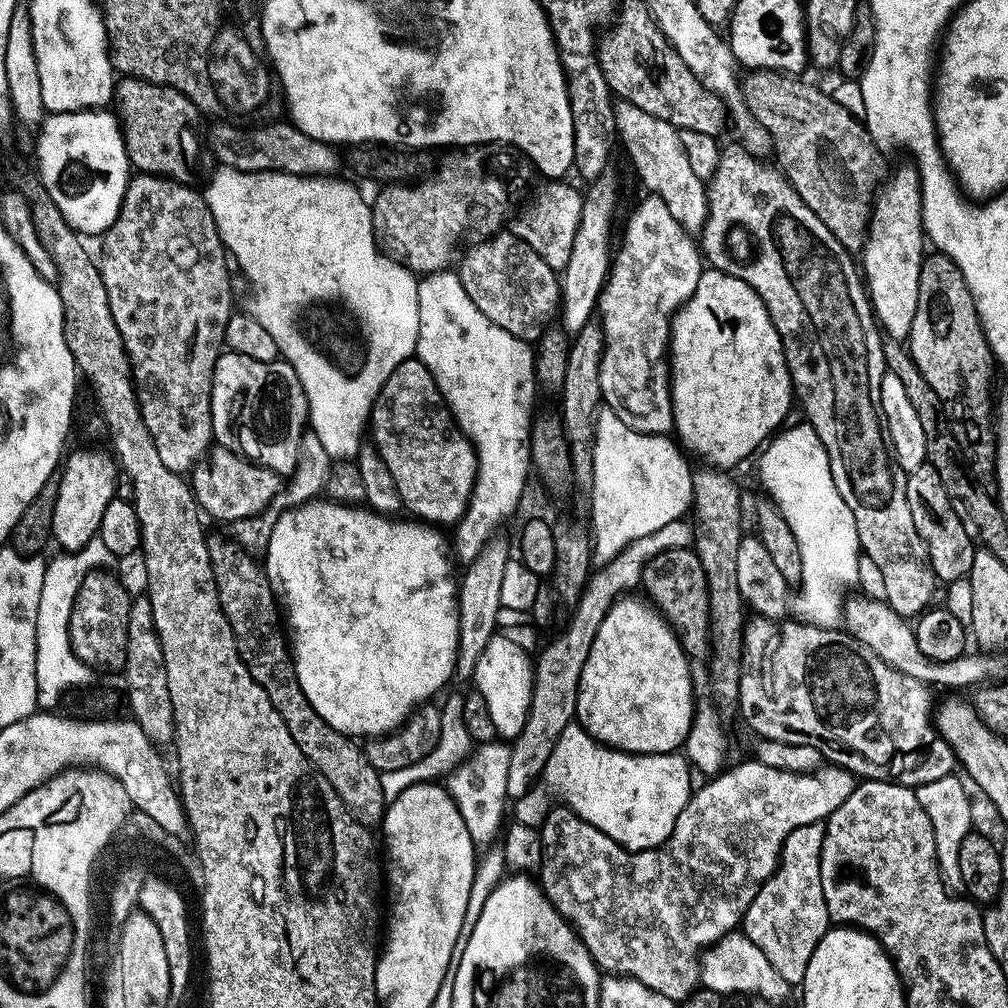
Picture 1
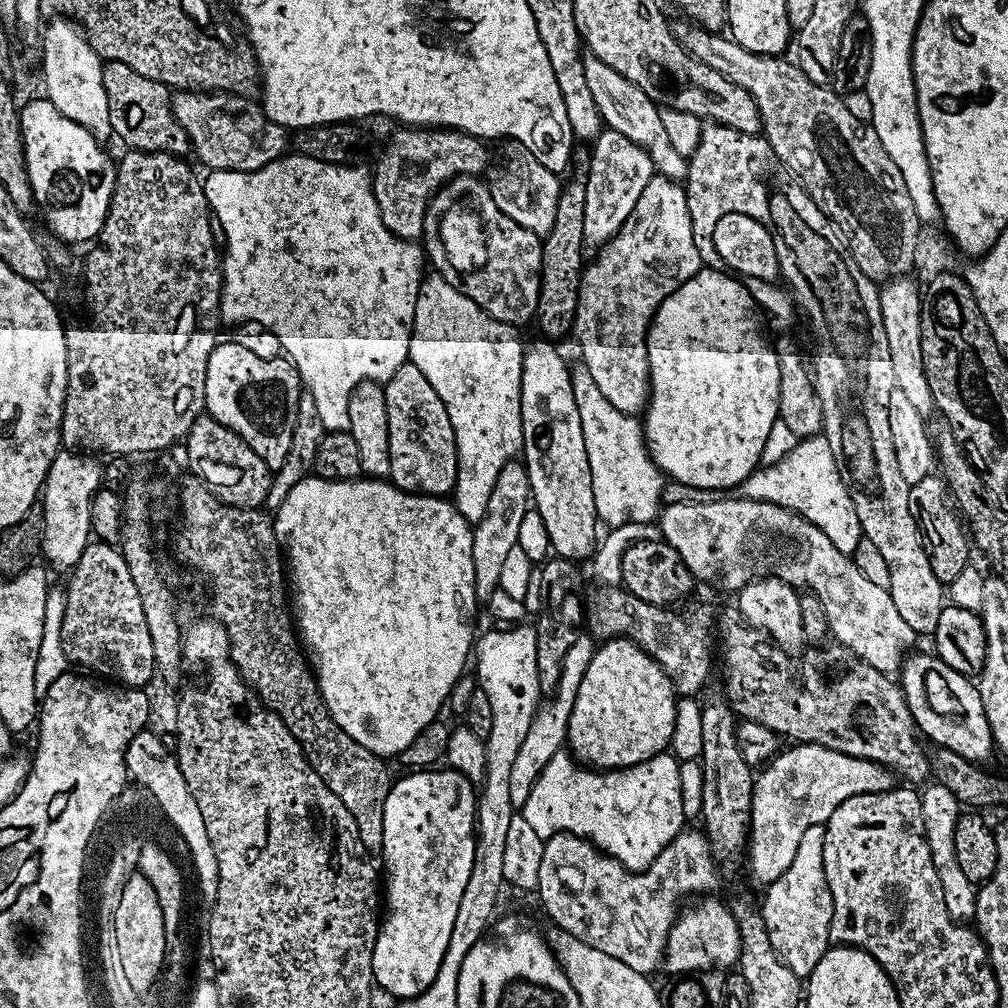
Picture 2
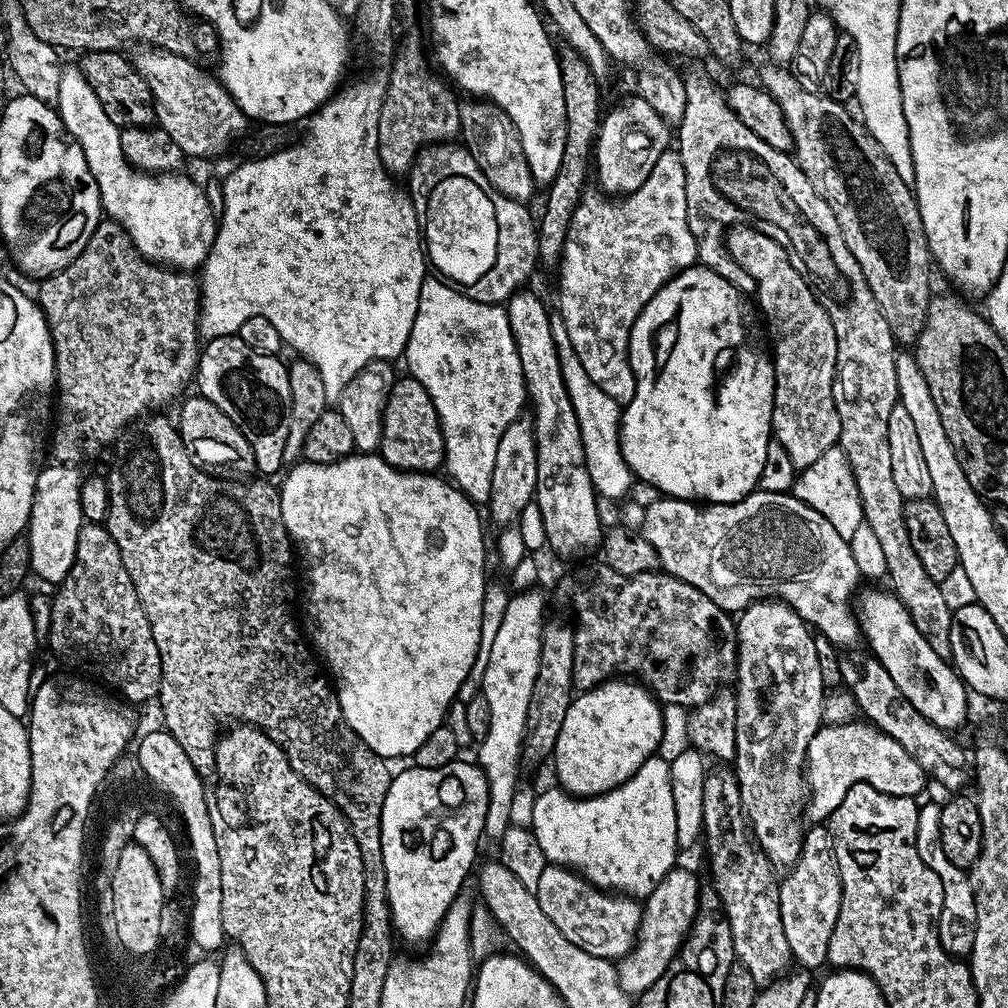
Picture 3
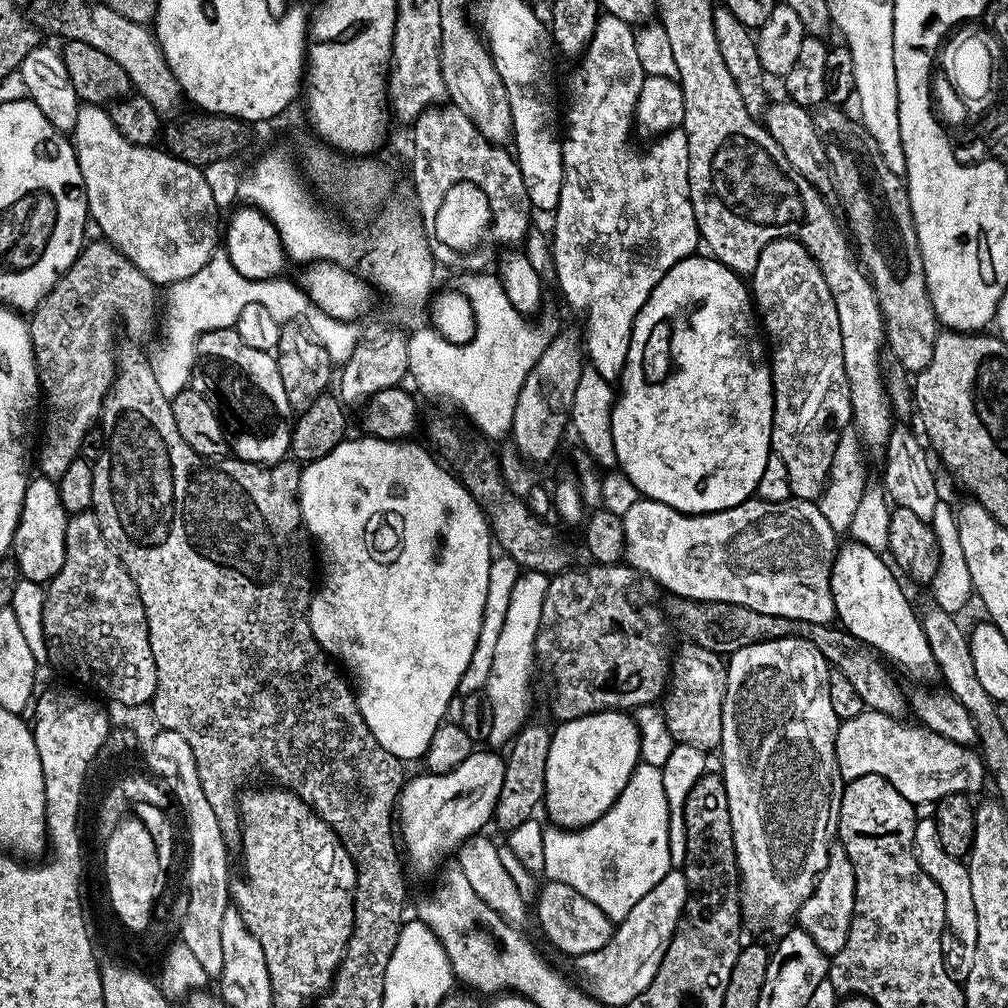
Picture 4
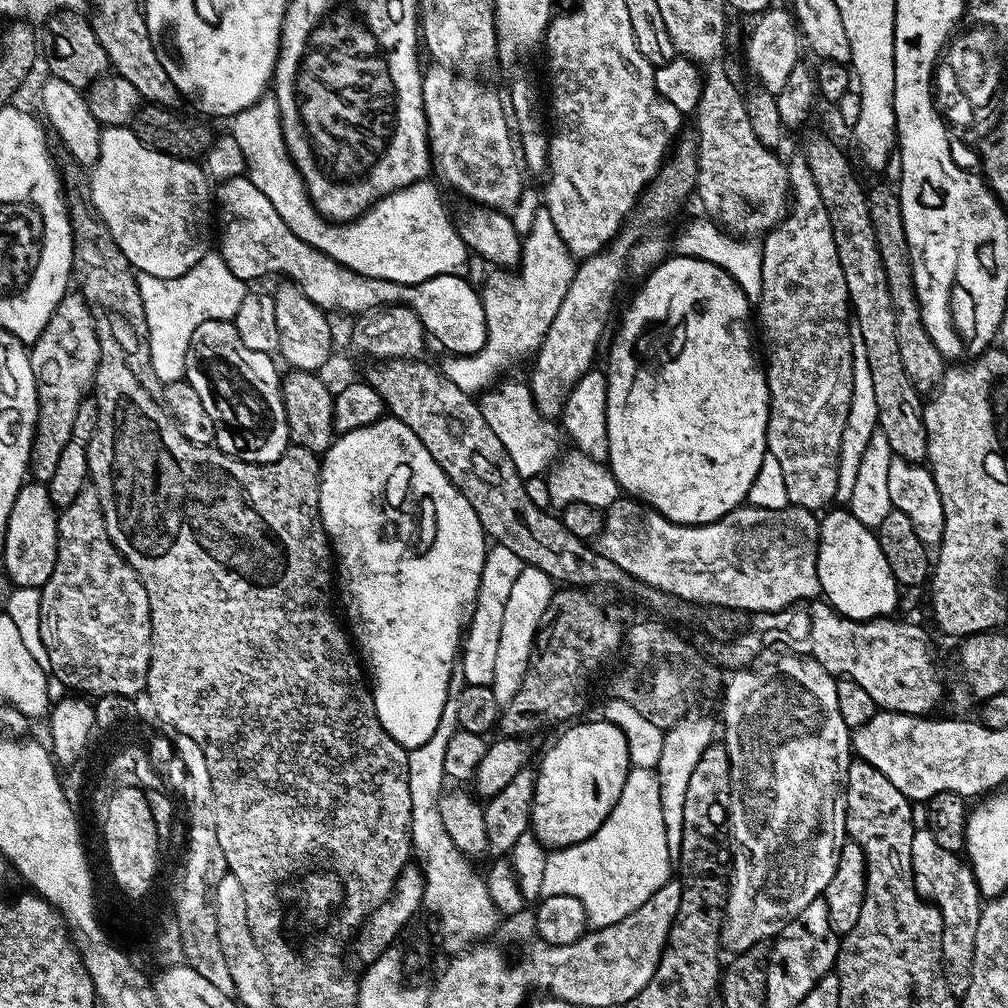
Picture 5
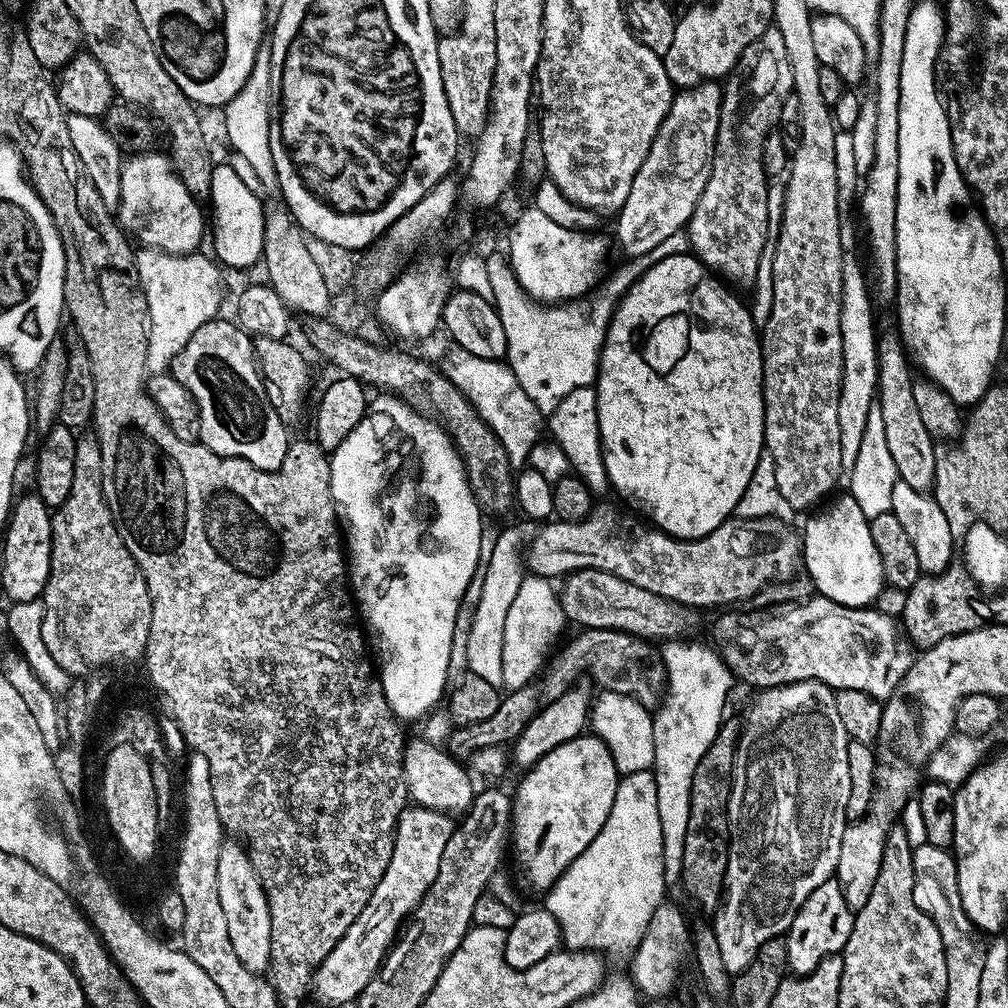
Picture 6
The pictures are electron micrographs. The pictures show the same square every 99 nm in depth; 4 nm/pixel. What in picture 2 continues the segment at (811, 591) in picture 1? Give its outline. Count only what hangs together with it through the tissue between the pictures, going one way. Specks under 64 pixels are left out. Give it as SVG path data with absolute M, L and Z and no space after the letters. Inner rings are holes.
M797 442L786 458L776 464L761 466L750 473L738 492L741 497L749 500L768 500L771 504L789 508L804 516L843 552L855 553L858 542L862 539L858 514L854 514L854 502L850 502L850 494L838 474L834 454L827 450L804 452L803 443Z

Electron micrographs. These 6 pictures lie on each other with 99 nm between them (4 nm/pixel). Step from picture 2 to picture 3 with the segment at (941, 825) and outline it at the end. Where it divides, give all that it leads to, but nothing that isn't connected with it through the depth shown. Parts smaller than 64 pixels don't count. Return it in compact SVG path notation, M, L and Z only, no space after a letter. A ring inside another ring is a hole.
M920 804L918 814L918 834L916 835L916 845L918 855L922 857L922 862L938 874L942 882L942 898L944 905L940 911L940 941L942 946L953 958L971 957L972 947L974 946L974 930L976 929L976 919L978 910L974 902L974 890L969 873L963 868L954 866L950 858L946 858L946 850L942 850L942 838L940 837L940 804Z

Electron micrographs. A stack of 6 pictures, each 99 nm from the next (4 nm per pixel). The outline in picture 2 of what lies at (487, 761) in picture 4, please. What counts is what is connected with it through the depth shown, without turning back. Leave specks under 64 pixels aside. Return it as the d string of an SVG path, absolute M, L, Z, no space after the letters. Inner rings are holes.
M440 766L435 770L412 770L400 781L393 783L388 790L388 797L384 803L384 868L388 871L388 896L386 892L386 908L388 904L388 917L383 917L376 933L376 945L372 951L372 979L375 987L380 988L390 995L396 996L397 1001L409 1000L418 994L422 994L438 978L438 966L442 966L442 958L446 954L446 946L450 946L450 934L454 930L454 917L458 915L458 902L462 902L462 890L466 890L466 882L470 878L470 866L474 866L474 850L476 842L474 833L476 830L476 805L478 792L473 781L467 780L460 772L456 772L449 766Z

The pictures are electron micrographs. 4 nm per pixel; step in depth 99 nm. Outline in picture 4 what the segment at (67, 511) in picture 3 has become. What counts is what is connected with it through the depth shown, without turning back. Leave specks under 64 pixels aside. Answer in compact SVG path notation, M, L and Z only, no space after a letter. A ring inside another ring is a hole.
M42 475L29 479L10 549L11 559L16 561L23 579L47 585L58 574L58 570L62 570L62 562L66 558L64 531L69 515L62 506L55 480L47 480Z

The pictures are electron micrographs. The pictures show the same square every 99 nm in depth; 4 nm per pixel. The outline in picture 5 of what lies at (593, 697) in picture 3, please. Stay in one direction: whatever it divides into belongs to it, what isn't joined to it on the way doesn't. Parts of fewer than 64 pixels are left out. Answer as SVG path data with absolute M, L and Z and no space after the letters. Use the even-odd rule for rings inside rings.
M603 718L580 723L565 727L560 741L538 763L530 830L548 850L593 836L614 810L630 771L626 734L618 726Z

